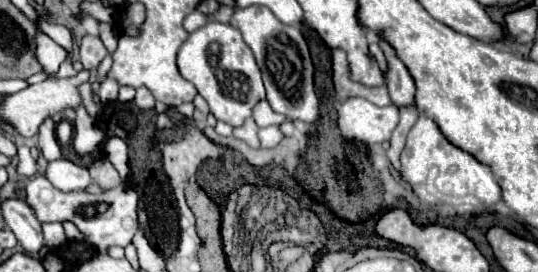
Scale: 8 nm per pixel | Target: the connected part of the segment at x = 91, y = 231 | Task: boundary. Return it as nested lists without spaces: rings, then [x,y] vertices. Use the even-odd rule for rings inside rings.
[[[33,176],[27,184],[27,204],[33,208],[35,216],[41,222],[65,222],[71,220],[77,224],[77,228],[85,234],[87,242],[97,246],[101,252],[105,252],[109,246],[121,246],[125,248],[133,234],[139,230],[137,224],[137,194],[135,190],[121,184],[119,188],[107,190],[99,196],[87,194],[87,192],[61,192],[57,190],[45,176]]]

